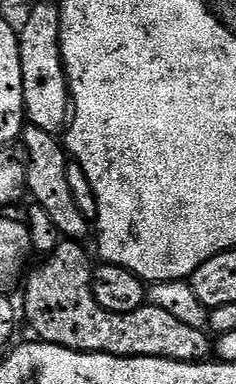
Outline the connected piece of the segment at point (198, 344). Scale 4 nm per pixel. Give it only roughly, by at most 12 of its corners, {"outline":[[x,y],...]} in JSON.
{"outline":[[59,241],[26,278],[35,339],[197,364],[211,335],[147,304],[100,308],[92,262]]}

